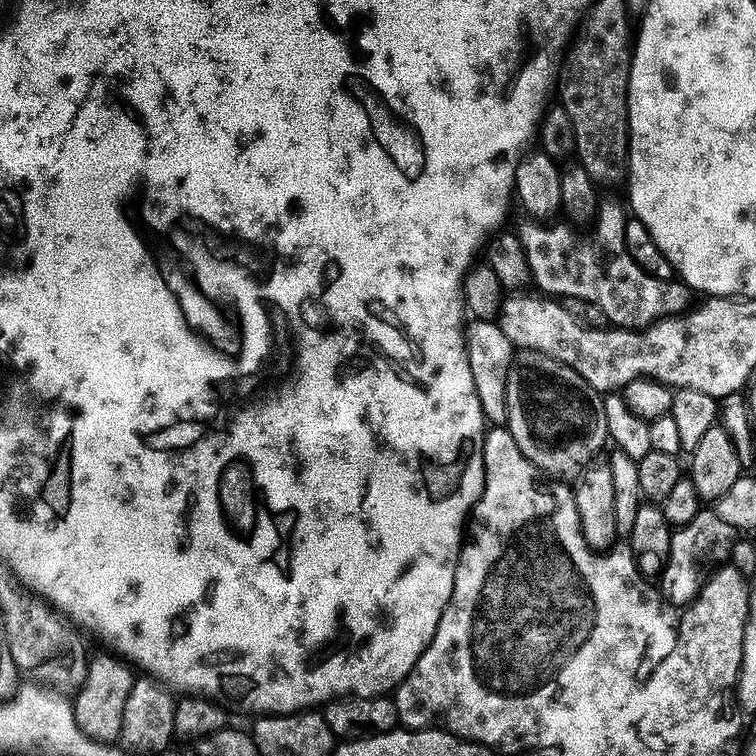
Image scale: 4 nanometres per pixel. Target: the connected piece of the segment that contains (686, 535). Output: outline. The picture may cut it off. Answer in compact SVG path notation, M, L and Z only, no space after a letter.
M702 510L697 516L690 518L690 522L679 525L673 531L668 561L658 577L661 597L667 603L669 600L672 604L680 604L679 606L691 604L698 591L696 576L703 577L709 570L723 565L729 559L731 548L737 539L737 529L722 522L715 510Z

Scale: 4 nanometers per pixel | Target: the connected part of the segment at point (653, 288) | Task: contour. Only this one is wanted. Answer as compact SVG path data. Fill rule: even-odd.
M601 199L599 201L594 212L594 219L591 221L593 222L592 237L584 236L580 240L579 234L570 225L548 224L552 222L541 222L536 218L525 219L525 224L518 228L518 235L531 279L534 282L536 279L536 284L540 287L537 289L541 293L552 298L573 296L589 300L598 306L598 310L602 310L604 319L609 325L639 330L652 324L655 320L660 320L663 316L681 313L689 305L690 289L679 279L659 280L646 274L646 270L642 270L642 266L638 266L638 262L630 258L624 245L624 231L629 217L624 213L625 205L621 204L616 200Z

